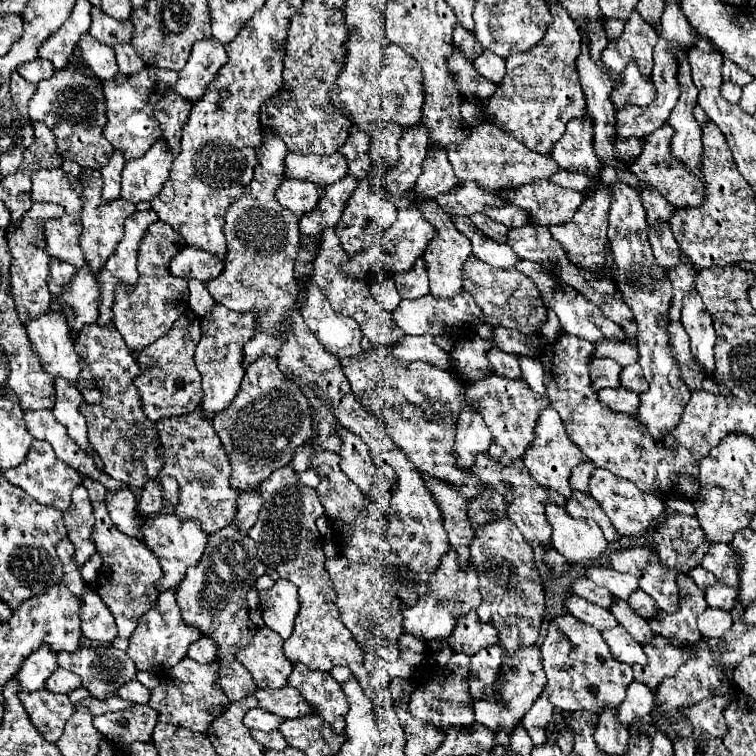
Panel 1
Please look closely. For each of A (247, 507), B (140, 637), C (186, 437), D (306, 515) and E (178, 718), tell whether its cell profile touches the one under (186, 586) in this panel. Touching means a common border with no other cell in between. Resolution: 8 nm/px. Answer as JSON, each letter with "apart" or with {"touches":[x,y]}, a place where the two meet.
{"A":{"touches":[237,529]},"B":{"touches":[181,615]},"C":{"touches":[219,528]},"D":{"touches":[256,550]},"E":{"touches":[218,683]}}

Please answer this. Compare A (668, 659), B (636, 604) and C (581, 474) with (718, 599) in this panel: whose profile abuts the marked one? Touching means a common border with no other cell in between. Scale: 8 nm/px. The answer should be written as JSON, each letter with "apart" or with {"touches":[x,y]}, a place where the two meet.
{"A":"apart","B":"apart","C":"apart"}

